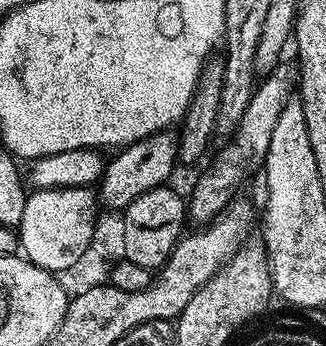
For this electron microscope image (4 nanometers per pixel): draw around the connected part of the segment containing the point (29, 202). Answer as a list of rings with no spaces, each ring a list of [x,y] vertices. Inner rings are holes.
[[[88,186],[33,190],[23,204],[19,250],[39,268],[69,270],[88,248],[99,217],[99,198]]]

